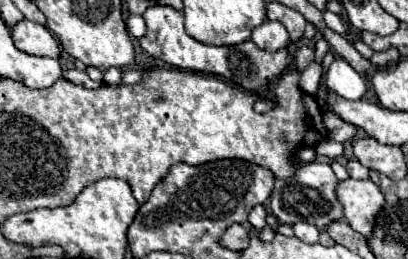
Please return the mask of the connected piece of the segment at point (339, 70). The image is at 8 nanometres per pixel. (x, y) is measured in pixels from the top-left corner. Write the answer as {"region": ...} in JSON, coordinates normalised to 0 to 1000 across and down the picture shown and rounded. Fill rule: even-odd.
{"region":[[[828,228],[799,274],[799,351],[779,351],[784,382],[799,382],[799,359],[824,359],[843,382],[873,390],[897,359],[892,305],[858,259],[858,243]]]}

